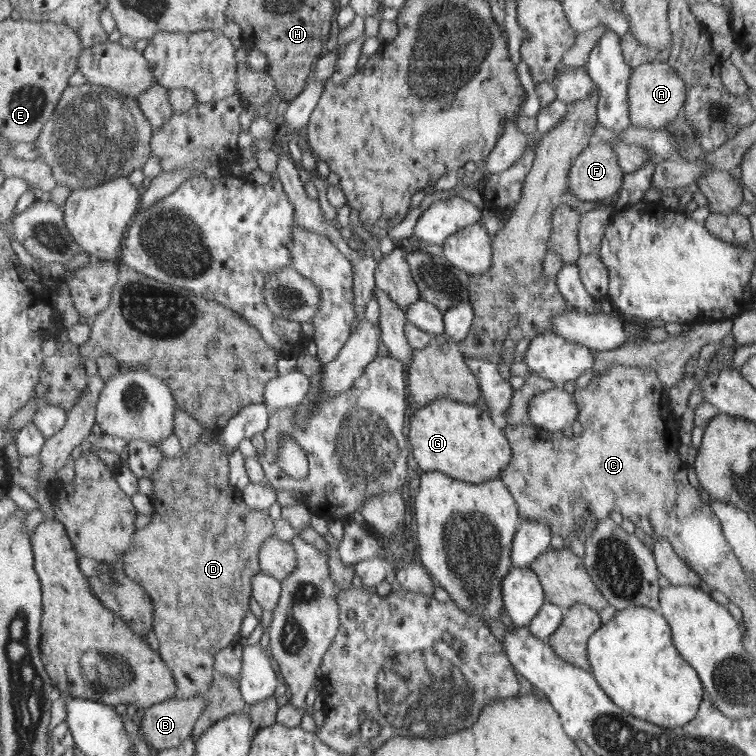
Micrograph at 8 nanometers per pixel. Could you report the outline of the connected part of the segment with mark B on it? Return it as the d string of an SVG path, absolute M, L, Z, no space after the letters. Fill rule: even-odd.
M195 696L169 699L146 708L140 724L145 741L156 752L177 748L192 736L205 707L205 698Z

